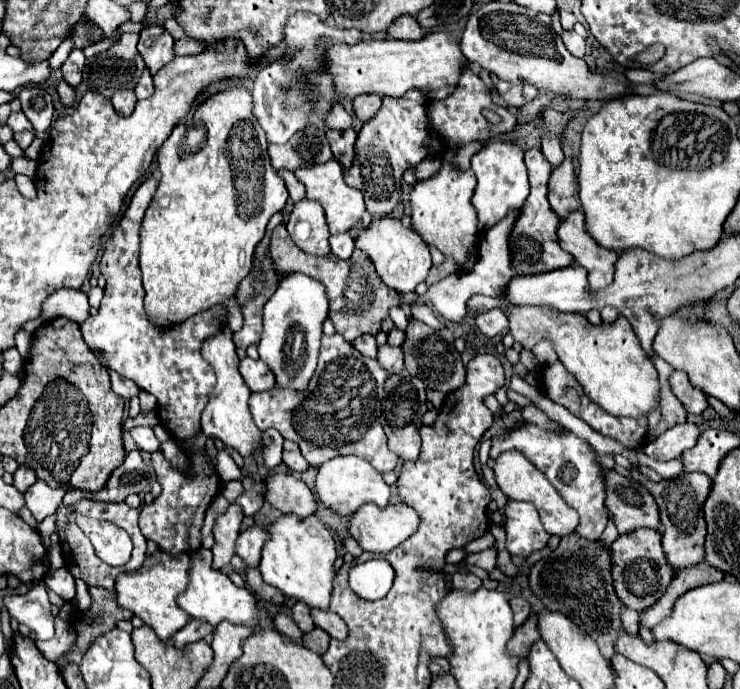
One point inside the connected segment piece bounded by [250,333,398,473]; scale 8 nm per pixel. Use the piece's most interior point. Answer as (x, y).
(335, 407)

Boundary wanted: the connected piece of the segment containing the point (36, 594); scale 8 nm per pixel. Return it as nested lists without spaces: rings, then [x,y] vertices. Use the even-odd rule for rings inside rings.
[[[34,585],[26,595],[8,593],[4,595],[4,605],[10,617],[16,619],[20,625],[26,625],[36,639],[54,637],[52,603],[48,601],[44,585]]]

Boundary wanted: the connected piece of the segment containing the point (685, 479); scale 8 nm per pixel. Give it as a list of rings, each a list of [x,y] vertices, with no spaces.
[[[634,471],[634,479],[640,481],[642,485],[646,485],[648,491],[652,491],[652,495],[660,507],[660,519],[664,525],[662,547],[664,547],[666,559],[674,567],[674,571],[702,563],[704,561],[704,537],[706,537],[706,521],[704,521],[702,505],[710,491],[712,479],[702,473],[682,473],[676,479],[664,479],[660,483],[654,483],[636,471]]]

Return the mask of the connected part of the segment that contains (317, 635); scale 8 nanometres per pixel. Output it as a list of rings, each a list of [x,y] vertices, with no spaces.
[[[318,627],[302,637],[302,645],[316,651],[316,653],[320,653],[320,655],[328,649],[328,643],[330,643],[330,637],[326,635],[326,631],[322,631]]]

